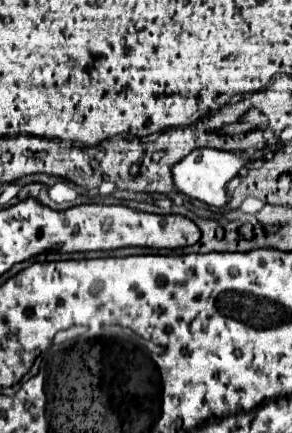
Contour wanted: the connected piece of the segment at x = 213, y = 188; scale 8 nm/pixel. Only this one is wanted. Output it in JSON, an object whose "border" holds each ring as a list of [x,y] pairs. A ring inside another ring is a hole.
{"border":[[[196,148],[194,152],[190,152],[190,156],[184,156],[178,164],[174,164],[172,180],[178,192],[218,208],[218,206],[224,206],[228,200],[226,182],[234,178],[242,170],[244,164],[246,164],[246,154],[242,156],[238,152],[228,152],[228,150],[218,150],[218,148]]]}

